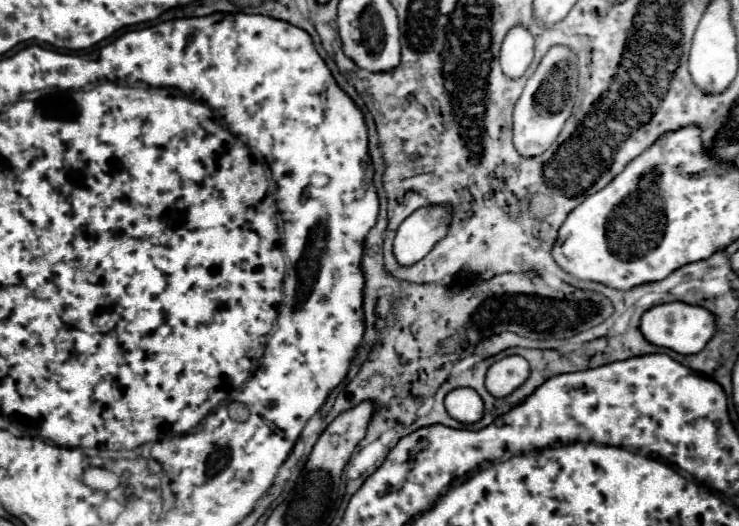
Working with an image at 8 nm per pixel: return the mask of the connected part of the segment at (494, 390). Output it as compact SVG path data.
M512 355L496 361L486 373L486 389L494 397L506 397L518 389L530 375L530 365L524 357Z

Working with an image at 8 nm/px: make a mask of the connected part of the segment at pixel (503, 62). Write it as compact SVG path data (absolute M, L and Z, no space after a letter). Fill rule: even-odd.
M514 27L500 51L500 67L508 79L520 79L534 57L534 39L524 27Z

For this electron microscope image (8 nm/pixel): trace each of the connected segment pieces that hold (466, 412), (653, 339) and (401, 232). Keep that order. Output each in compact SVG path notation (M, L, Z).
M468 387L454 389L446 395L446 411L452 419L456 419L460 423L468 423L468 425L480 421L484 415L480 395Z
M674 301L674 303L664 303L664 305L656 305L656 307L648 309L640 319L640 331L642 331L642 335L646 335L648 343L672 349L676 353L692 355L692 353L702 351L704 345L710 341L710 337L716 331L716 319L710 311L706 311L702 307Z
M422 207L414 211L396 231L394 257L402 267L418 263L450 227L450 211L444 207Z

